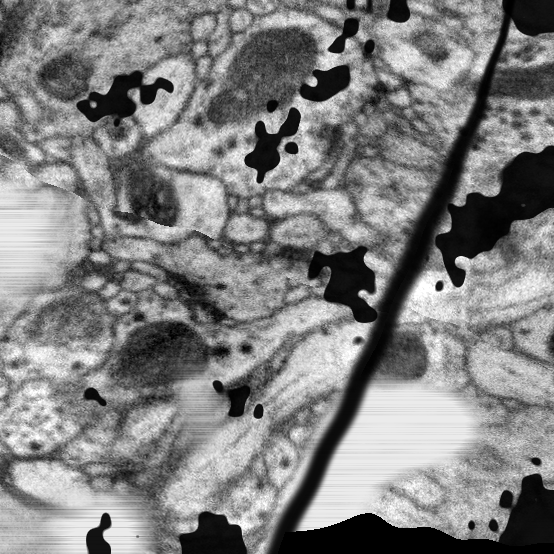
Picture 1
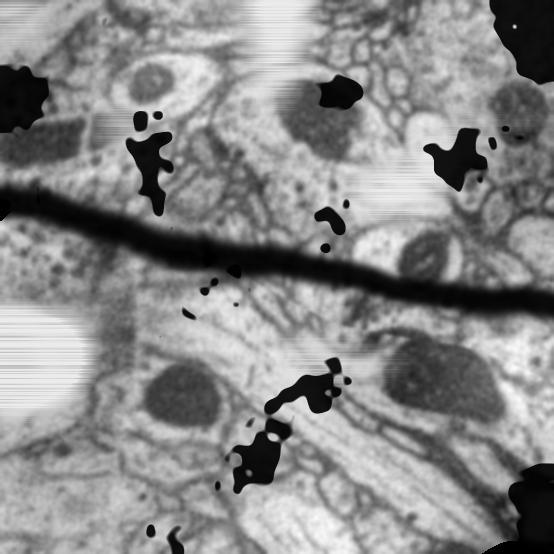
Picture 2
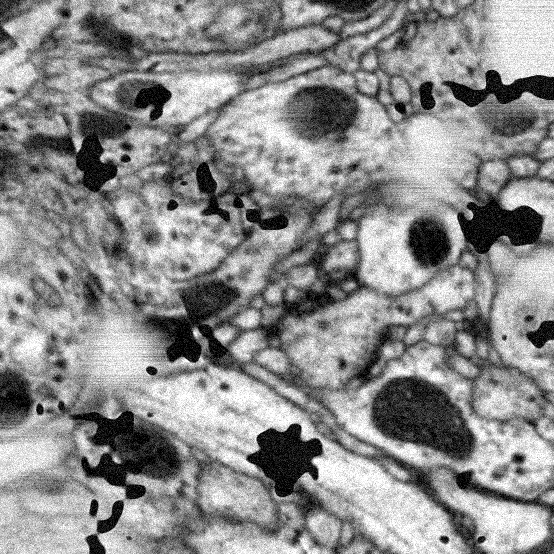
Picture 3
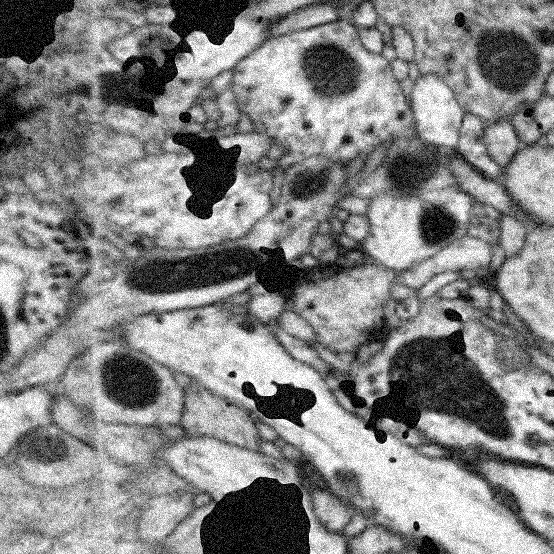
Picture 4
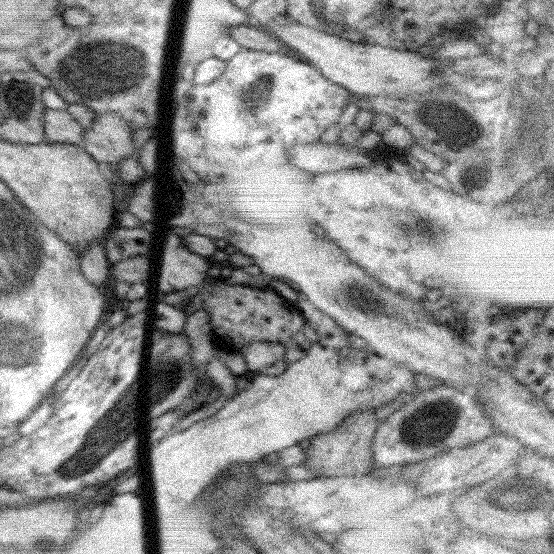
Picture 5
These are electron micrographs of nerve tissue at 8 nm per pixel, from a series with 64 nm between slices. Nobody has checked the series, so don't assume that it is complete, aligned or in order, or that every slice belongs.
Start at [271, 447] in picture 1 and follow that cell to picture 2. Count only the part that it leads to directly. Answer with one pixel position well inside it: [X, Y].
[342, 494]

